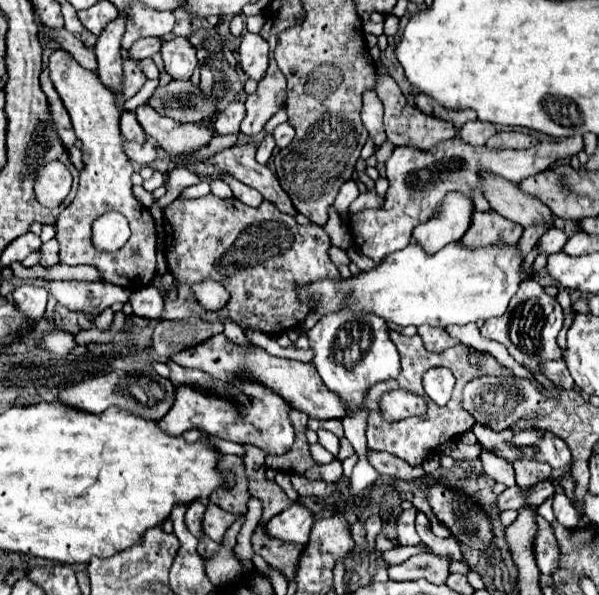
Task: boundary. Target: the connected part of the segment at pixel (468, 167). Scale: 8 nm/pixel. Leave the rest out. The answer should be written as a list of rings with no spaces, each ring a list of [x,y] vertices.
[[[571,136],[561,142],[539,142],[537,146],[527,150],[489,150],[485,146],[475,148],[459,142],[459,138],[441,142],[429,152],[399,146],[387,160],[387,180],[391,186],[385,196],[385,206],[379,210],[361,210],[351,216],[353,244],[363,256],[379,264],[387,254],[403,250],[409,244],[413,228],[427,222],[439,210],[443,196],[449,190],[461,190],[465,194],[471,194],[473,186],[481,188],[477,168],[485,166],[485,170],[493,174],[501,174],[511,182],[521,182],[527,176],[547,170],[547,166],[557,160],[579,154],[583,148],[583,136]]]

